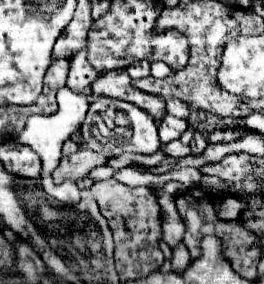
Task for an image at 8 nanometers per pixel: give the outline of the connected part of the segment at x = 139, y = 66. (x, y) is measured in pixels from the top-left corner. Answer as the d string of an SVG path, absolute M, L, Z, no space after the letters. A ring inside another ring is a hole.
M135 61L133 65L127 67L127 73L131 75L131 79L141 79L149 75L149 63L147 61Z

